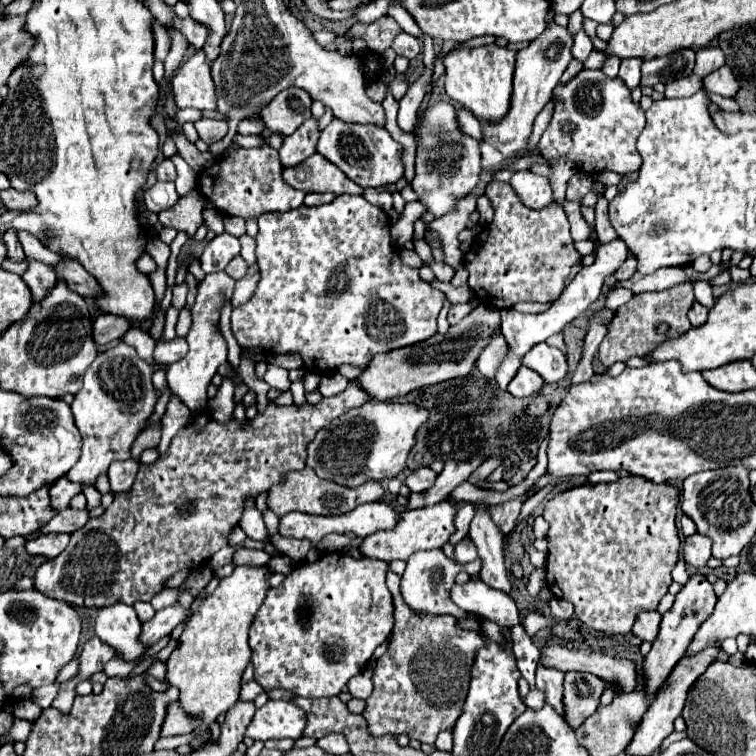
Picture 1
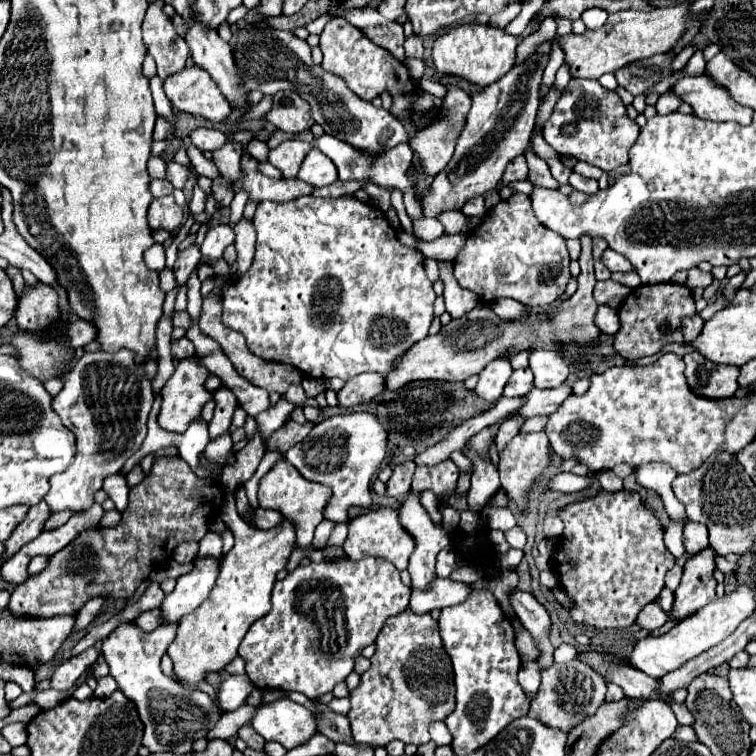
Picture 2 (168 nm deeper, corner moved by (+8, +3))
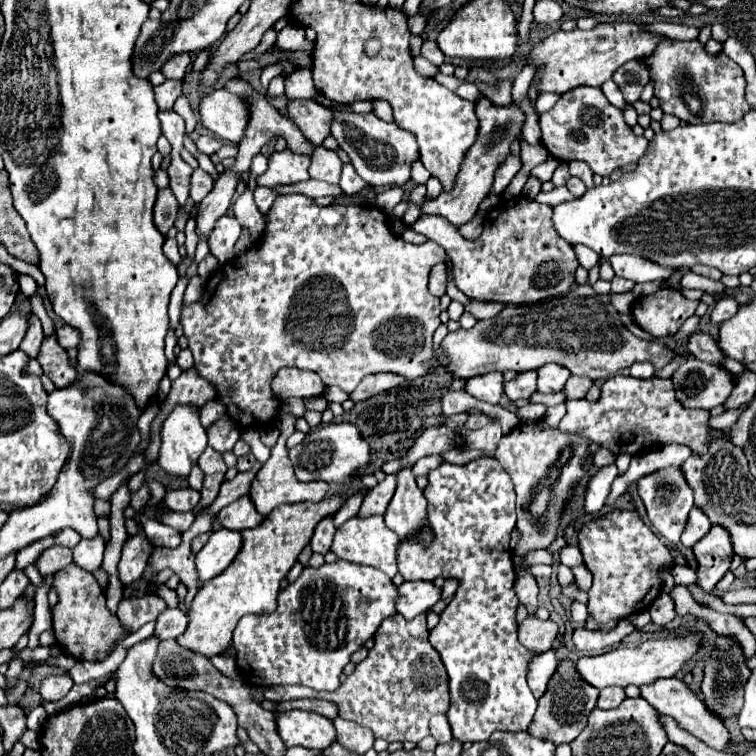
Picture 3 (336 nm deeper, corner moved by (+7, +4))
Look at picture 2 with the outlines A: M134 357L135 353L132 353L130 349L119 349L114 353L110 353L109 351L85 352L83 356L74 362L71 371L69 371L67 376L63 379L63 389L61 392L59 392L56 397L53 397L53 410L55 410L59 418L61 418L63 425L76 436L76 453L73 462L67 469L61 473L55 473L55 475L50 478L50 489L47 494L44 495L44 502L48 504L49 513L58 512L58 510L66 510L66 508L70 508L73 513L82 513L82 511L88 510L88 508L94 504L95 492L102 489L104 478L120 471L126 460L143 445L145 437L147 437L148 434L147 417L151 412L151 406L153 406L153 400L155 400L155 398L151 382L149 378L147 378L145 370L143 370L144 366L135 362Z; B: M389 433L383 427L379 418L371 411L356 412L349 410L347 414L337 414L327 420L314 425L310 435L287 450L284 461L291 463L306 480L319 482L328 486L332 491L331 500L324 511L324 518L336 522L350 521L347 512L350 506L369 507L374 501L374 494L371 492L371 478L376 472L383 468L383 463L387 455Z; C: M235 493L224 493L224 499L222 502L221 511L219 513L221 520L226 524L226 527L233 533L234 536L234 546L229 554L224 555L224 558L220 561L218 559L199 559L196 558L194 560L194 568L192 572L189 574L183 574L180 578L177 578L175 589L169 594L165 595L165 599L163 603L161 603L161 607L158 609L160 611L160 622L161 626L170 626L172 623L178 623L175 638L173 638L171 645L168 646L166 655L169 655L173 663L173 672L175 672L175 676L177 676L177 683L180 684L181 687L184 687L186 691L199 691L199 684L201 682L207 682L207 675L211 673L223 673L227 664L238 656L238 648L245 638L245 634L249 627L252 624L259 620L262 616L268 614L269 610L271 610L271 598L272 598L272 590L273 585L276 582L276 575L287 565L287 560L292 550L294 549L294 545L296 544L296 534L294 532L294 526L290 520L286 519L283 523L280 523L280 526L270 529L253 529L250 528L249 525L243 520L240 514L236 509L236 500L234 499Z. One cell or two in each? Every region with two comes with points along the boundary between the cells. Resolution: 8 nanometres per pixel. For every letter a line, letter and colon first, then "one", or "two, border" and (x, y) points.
A: one
B: one
C: two, border (220, 561), (209, 595), (191, 613), (183, 616), (177, 622)

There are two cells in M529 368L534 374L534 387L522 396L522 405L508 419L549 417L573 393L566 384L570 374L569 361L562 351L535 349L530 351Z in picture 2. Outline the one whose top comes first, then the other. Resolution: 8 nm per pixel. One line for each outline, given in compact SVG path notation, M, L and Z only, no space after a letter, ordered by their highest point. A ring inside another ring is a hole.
M535 349L530 352L528 366L534 374L534 387L550 389L566 383L570 369L562 351Z
M564 383L558 388L540 389L533 387L528 394L522 396L522 405L508 419L528 419L534 416L549 417L573 393L572 387Z

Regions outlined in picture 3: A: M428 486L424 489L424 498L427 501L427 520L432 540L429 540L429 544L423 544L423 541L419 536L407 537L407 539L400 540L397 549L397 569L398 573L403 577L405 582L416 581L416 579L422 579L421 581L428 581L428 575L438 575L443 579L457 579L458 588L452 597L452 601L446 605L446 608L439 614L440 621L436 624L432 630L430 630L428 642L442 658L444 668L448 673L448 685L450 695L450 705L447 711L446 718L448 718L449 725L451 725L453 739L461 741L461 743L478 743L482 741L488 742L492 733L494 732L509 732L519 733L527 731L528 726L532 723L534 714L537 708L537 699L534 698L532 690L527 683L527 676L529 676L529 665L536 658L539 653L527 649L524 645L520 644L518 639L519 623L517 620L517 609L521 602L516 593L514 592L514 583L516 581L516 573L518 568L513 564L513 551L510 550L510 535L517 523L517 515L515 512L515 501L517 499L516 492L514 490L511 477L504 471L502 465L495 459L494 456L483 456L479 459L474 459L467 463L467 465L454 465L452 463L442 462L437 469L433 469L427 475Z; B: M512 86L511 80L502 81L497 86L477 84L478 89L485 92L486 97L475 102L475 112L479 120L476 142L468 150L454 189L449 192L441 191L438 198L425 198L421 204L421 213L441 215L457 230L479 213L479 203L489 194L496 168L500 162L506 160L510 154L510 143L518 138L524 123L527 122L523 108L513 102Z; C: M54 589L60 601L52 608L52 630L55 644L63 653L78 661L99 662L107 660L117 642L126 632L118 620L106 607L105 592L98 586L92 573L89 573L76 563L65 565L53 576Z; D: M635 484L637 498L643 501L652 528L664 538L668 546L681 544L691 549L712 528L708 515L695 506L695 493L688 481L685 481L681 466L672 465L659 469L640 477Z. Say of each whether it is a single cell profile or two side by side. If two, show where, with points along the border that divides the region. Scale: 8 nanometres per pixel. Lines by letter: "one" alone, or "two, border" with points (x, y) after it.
A: one
B: two, border (485, 97), (497, 105), (507, 106), (513, 102)
C: one
D: two, border (694, 506), (688, 513), (686, 523), (681, 532), (681, 543)

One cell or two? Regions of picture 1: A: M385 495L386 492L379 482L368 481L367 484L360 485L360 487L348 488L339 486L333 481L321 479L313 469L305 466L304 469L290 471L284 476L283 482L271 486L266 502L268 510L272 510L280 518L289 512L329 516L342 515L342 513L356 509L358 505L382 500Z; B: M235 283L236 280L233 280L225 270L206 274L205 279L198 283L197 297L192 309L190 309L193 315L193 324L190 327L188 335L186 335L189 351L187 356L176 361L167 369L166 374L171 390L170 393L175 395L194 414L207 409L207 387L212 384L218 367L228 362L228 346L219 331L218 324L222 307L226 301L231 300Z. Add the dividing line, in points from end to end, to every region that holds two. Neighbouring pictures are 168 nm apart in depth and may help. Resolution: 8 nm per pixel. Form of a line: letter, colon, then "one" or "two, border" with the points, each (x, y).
A: one
B: one

